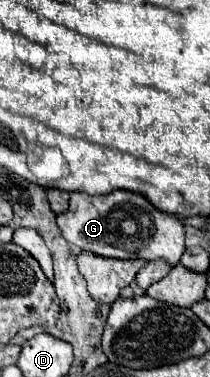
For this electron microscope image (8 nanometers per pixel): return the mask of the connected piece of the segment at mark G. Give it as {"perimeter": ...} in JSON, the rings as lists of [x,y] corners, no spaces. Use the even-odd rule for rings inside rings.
{"perimeter":[[[115,190],[103,196],[89,196],[83,192],[69,192],[69,208],[57,214],[59,232],[73,246],[107,258],[119,260],[155,260],[165,258],[171,266],[179,264],[185,250],[185,226],[175,214],[157,210],[147,198],[129,190]],[[139,208],[139,210],[121,210]]]}

